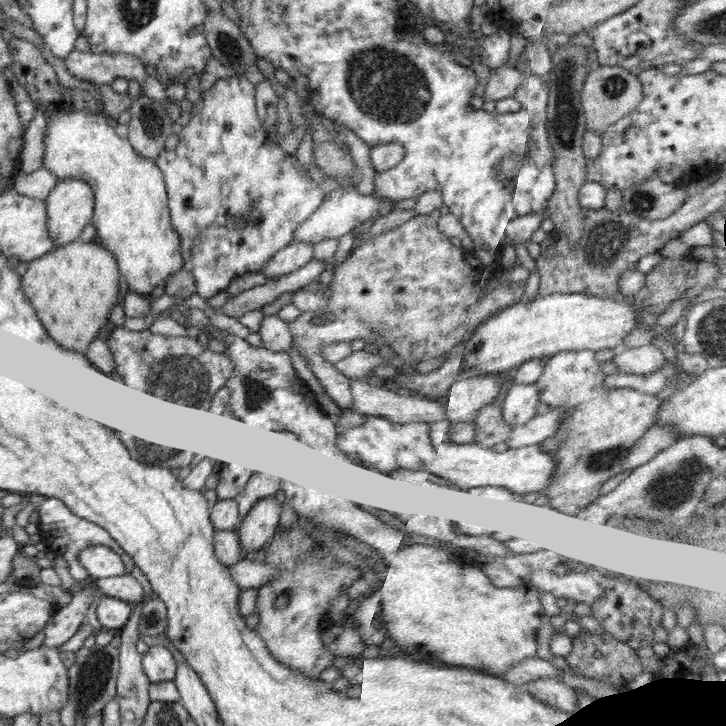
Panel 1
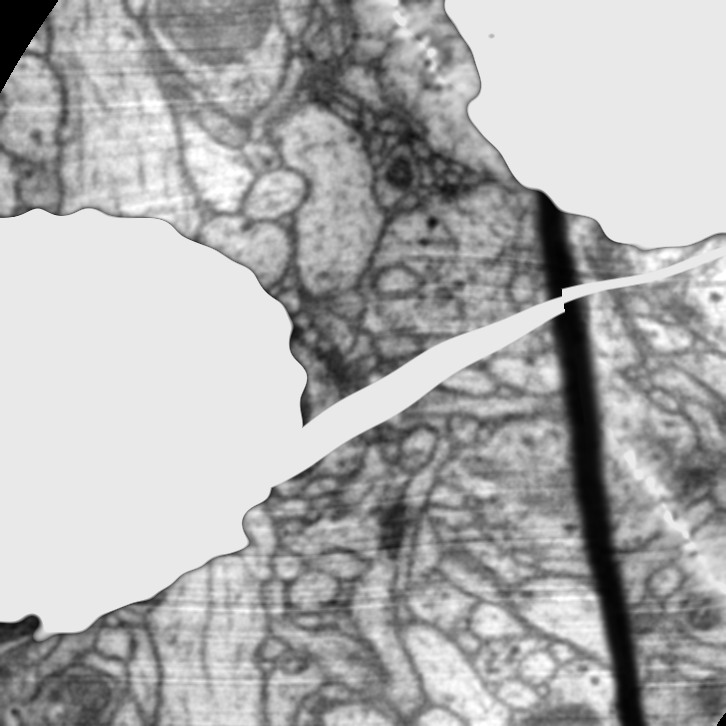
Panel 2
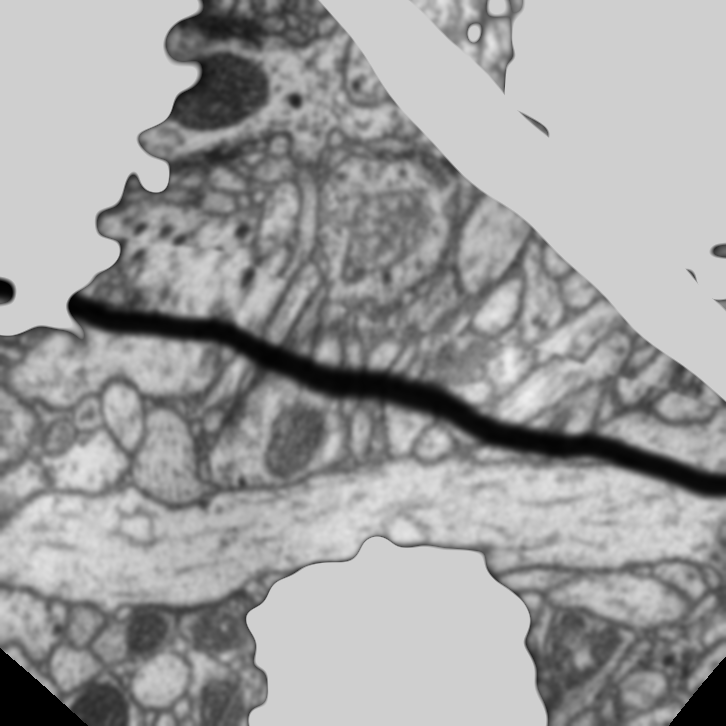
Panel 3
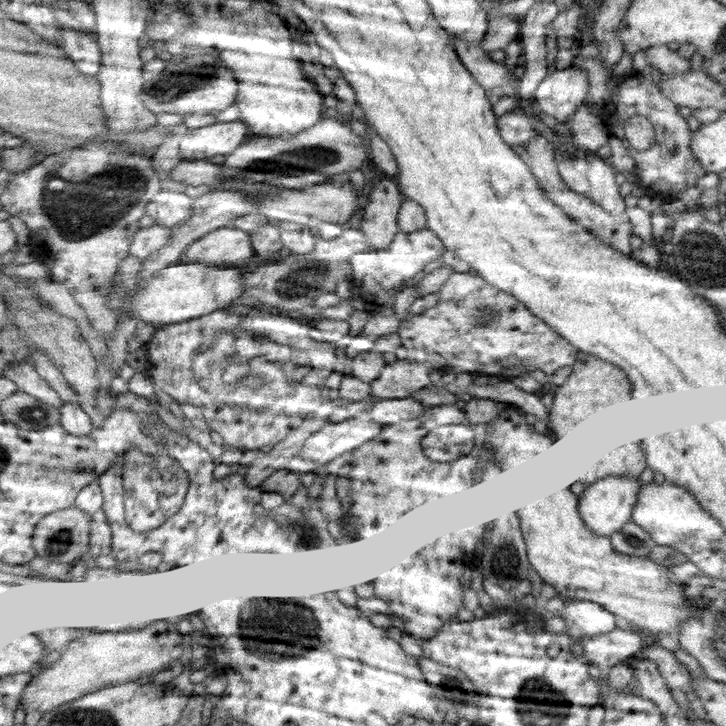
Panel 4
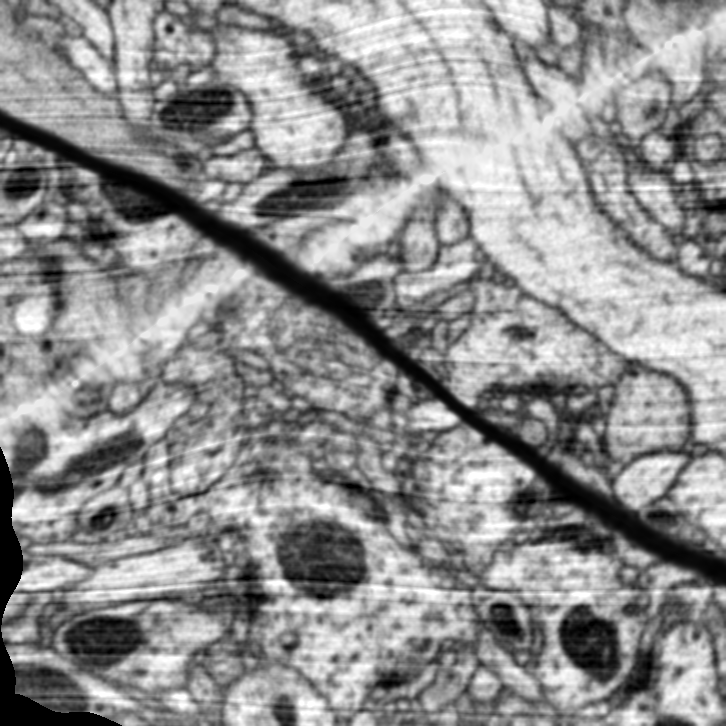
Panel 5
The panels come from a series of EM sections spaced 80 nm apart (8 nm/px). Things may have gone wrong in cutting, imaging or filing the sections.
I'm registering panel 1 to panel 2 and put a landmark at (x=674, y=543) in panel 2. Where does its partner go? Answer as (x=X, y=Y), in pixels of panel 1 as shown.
(x=572, y=174)

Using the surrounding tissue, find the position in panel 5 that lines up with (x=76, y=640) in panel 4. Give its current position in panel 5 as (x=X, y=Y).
(x=105, y=562)

